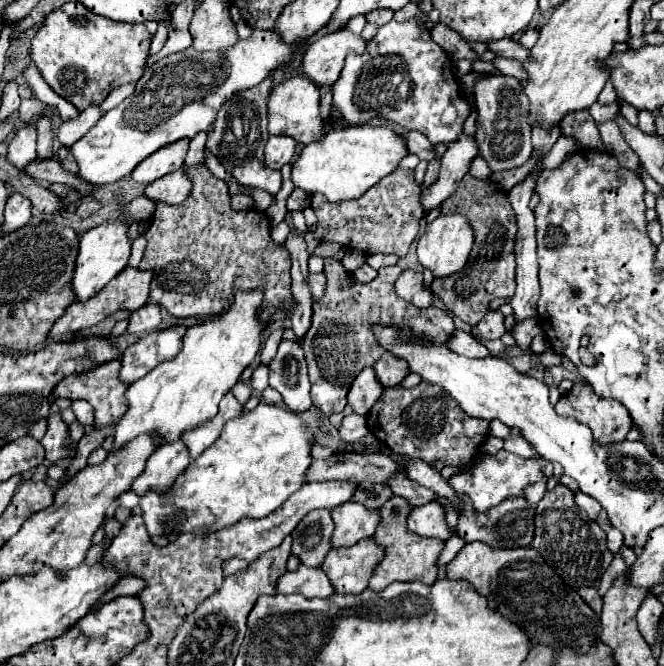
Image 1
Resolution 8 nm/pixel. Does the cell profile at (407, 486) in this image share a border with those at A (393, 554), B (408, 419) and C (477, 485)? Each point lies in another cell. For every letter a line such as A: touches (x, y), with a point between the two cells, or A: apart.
A: touches (403, 498)
B: apart
C: apart

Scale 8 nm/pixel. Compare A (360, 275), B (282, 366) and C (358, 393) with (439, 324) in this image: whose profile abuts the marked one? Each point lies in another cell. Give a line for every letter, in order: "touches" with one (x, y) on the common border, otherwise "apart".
A: touches (363, 282)
B: touches (307, 372)
C: touches (354, 380)

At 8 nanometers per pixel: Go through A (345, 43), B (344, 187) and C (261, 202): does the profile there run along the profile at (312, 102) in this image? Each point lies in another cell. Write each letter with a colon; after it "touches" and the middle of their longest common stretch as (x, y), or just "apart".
A: touches (310, 79)
B: touches (316, 140)
C: apart

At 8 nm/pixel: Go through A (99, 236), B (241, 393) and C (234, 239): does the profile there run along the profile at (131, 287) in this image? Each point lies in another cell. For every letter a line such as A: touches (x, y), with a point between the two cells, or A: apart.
A: touches (102, 288)
B: apart
C: touches (150, 280)

